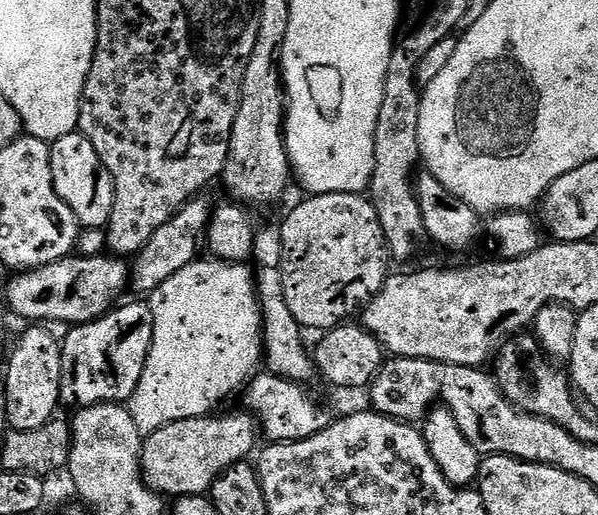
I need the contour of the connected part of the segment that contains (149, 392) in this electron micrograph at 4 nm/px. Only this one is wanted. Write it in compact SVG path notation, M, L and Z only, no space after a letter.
M199 257L193 263L184 265L184 269L180 269L180 273L168 277L168 281L164 281L164 285L160 285L160 289L156 289L148 296L148 302L152 309L152 321L154 322L152 325L152 345L148 353L148 361L144 365L144 373L140 373L140 385L136 385L136 389L128 401L128 410L132 421L136 421L136 429L144 437L156 433L156 429L164 429L164 425L168 425L172 421L200 419L211 414L217 408L214 407L217 403L224 402L229 395L234 395L237 391L239 394L259 370L264 359L262 305L258 302L255 272L251 268L249 271L248 268L246 263L225 263L222 259Z

